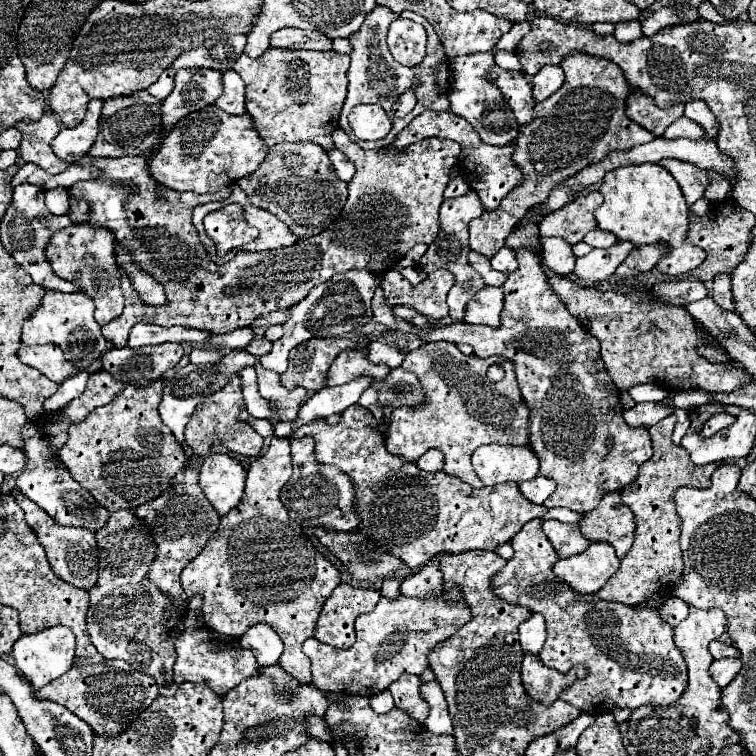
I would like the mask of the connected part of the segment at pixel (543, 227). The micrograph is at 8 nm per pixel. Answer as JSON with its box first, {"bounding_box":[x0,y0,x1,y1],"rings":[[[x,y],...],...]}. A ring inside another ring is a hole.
{"bounding_box":[539,192,603,244],"rings":[[[589,192],[577,196],[565,210],[557,210],[557,214],[547,214],[547,218],[539,224],[539,234],[543,238],[559,236],[569,244],[577,244],[585,238],[589,230],[595,228],[593,212],[603,202],[599,192]]]}

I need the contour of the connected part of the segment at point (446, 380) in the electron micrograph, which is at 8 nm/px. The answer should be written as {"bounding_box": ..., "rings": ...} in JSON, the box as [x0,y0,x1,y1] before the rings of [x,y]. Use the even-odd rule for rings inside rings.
{"bounding_box":[385,342,529,488],"rings":[[[451,342],[423,344],[405,354],[403,370],[413,372],[425,394],[425,400],[415,408],[401,406],[391,412],[391,422],[385,436],[385,448],[391,454],[399,454],[409,462],[415,462],[425,450],[437,448],[443,452],[441,472],[457,476],[473,488],[481,488],[483,482],[471,468],[471,454],[483,444],[527,444],[529,410],[519,394],[515,380],[515,366],[501,356],[465,356]],[[491,364],[501,364],[505,378],[491,384],[485,372]]]}

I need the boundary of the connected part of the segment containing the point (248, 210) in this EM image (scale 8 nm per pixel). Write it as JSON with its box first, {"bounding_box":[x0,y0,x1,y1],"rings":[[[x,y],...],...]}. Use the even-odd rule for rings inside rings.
{"bounding_box":[221,184,297,252],"rings":[[[233,184],[233,194],[225,202],[221,202],[221,204],[231,204],[231,202],[241,204],[243,212],[247,214],[249,224],[259,230],[259,238],[255,238],[253,242],[249,242],[249,250],[251,252],[277,250],[277,248],[291,246],[291,244],[297,242],[297,238],[291,234],[291,230],[281,220],[277,220],[277,216],[273,216],[267,210],[251,206],[249,198],[245,196],[245,192],[241,190],[239,184]]]}

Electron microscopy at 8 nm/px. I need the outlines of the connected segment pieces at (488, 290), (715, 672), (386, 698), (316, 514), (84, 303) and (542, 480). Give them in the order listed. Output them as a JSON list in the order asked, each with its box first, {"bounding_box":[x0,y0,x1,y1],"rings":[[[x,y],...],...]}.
[{"bounding_box":[465,286,503,326],"rings":[[[485,286],[469,300],[465,306],[465,322],[469,324],[485,324],[485,326],[499,326],[499,312],[503,308],[503,290]]]},{"bounding_box":[709,658,741,688],"rings":[[[727,658],[727,660],[715,660],[709,668],[709,674],[721,688],[725,688],[737,676],[739,670],[741,670],[741,660],[739,658]]]},{"bounding_box":[371,690,393,712],"rings":[[[385,690],[383,694],[377,694],[377,696],[373,696],[371,698],[371,708],[375,710],[375,712],[389,712],[391,708],[393,708],[393,696]]]},{"bounding_box":[281,438,359,532],"rings":[[[301,438],[291,442],[293,450],[293,476],[289,482],[281,488],[281,502],[289,510],[289,516],[299,524],[299,526],[325,526],[327,530],[335,532],[349,532],[359,526],[359,518],[353,508],[353,494],[355,488],[351,480],[337,470],[335,466],[323,466],[315,460],[313,456],[313,438]]]},{"bounding_box":[23,290,111,368],"rings":[[[47,290],[41,300],[41,306],[37,306],[37,310],[33,310],[33,316],[25,318],[23,322],[23,344],[53,342],[77,368],[89,368],[97,358],[101,358],[105,350],[111,348],[111,342],[103,338],[101,326],[93,318],[93,310],[95,304],[85,292],[65,294],[57,290]]]},{"bounding_box":[519,476,555,504],"rings":[[[537,476],[537,478],[529,480],[529,482],[521,482],[521,484],[519,484],[519,490],[521,490],[521,494],[523,494],[527,500],[531,500],[531,502],[535,502],[535,504],[543,504],[543,502],[553,494],[555,482],[553,482],[551,478]]]}]

